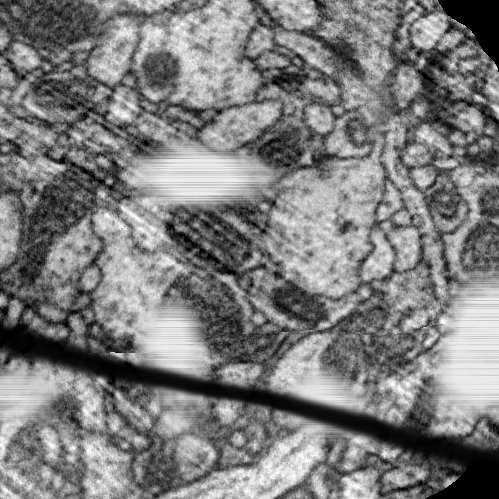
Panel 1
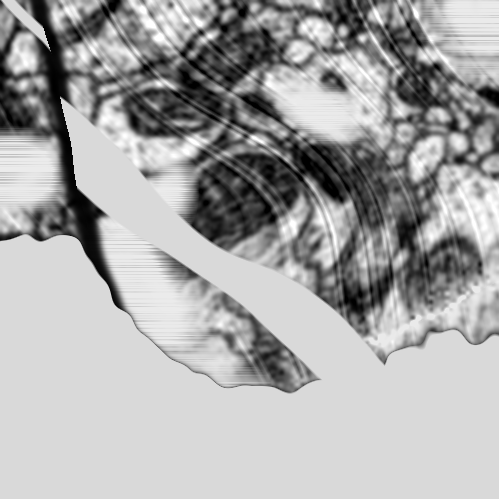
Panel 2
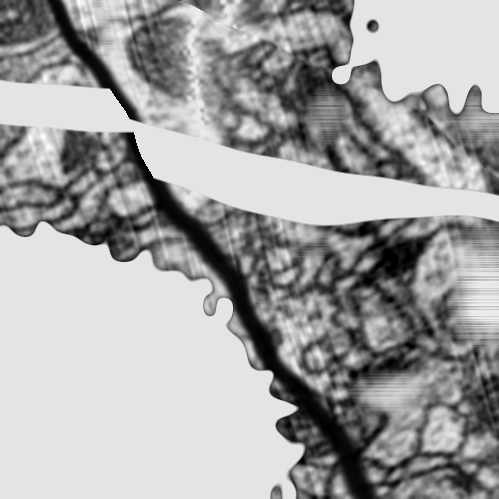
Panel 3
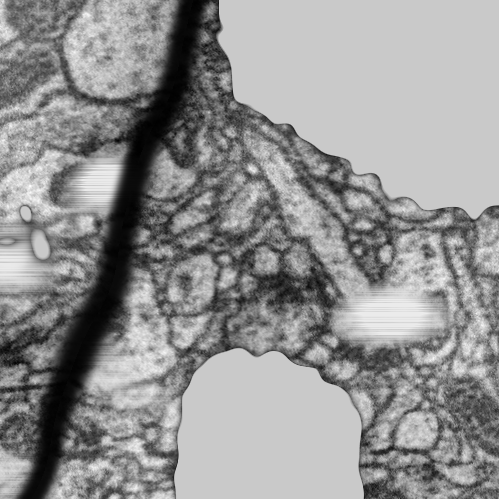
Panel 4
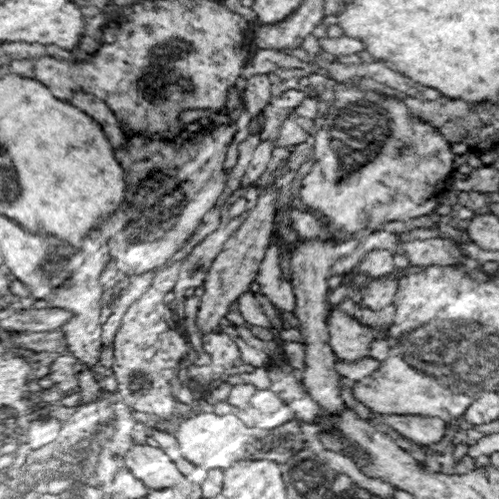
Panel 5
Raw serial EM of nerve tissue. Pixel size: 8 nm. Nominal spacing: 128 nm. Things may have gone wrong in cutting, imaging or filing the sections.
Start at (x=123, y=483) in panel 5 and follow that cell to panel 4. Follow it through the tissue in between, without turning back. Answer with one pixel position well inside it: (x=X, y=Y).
(x=446, y=451)

